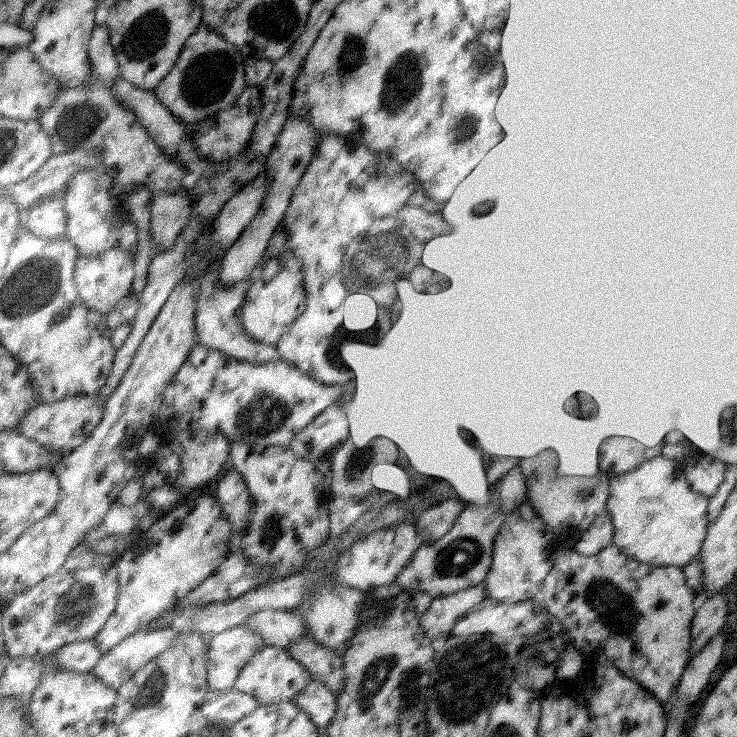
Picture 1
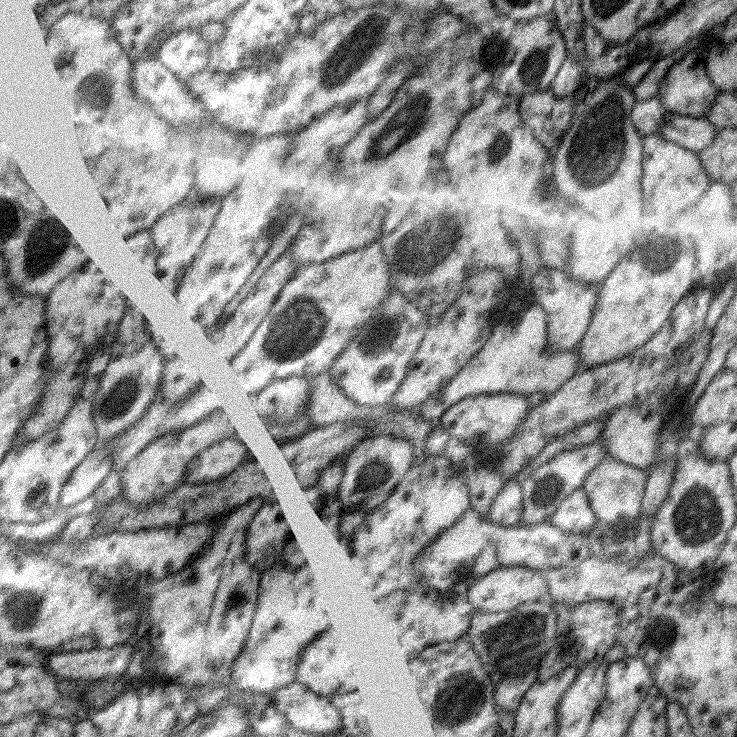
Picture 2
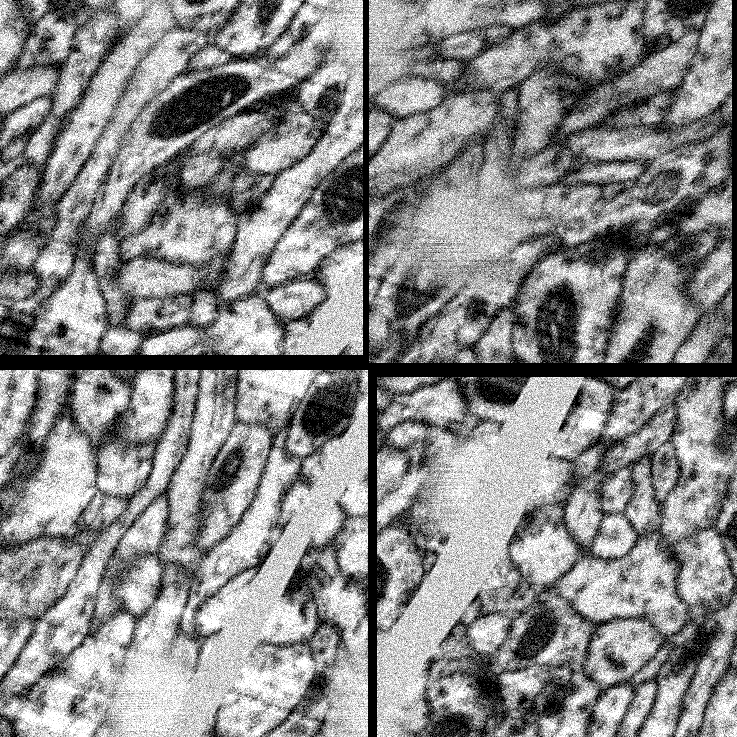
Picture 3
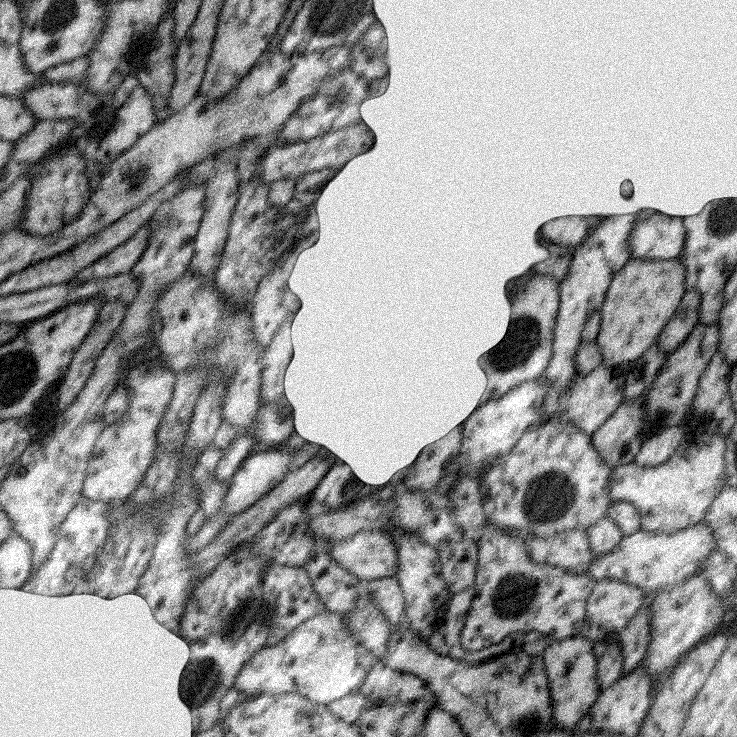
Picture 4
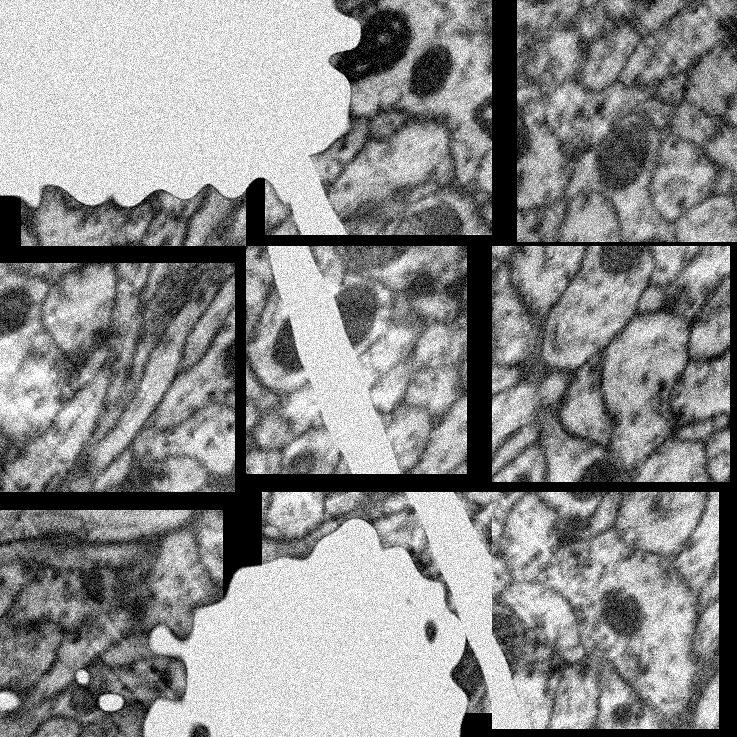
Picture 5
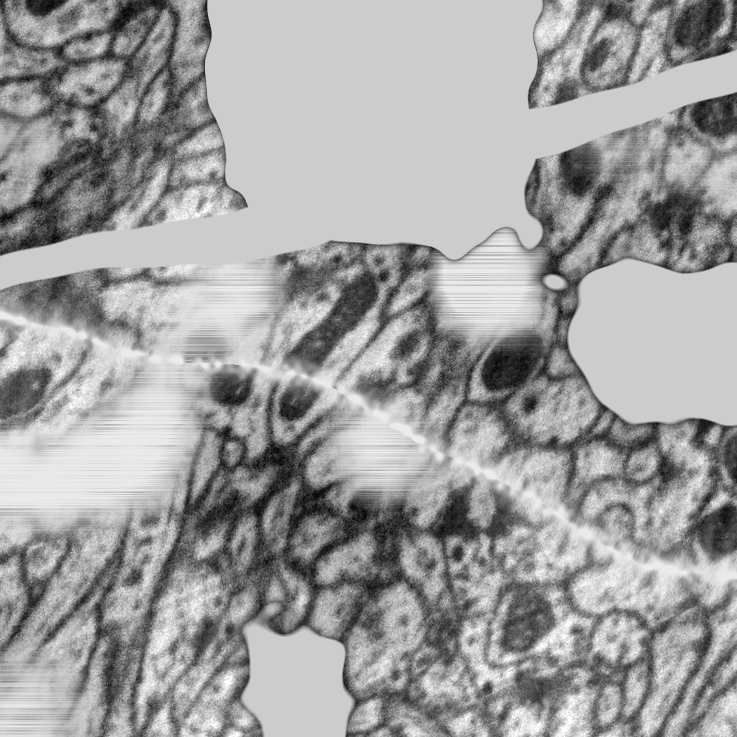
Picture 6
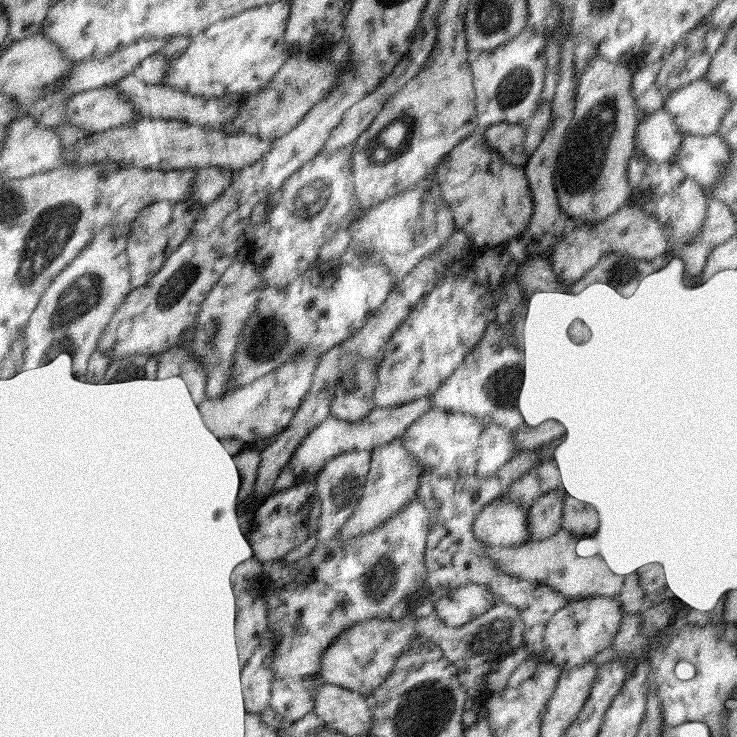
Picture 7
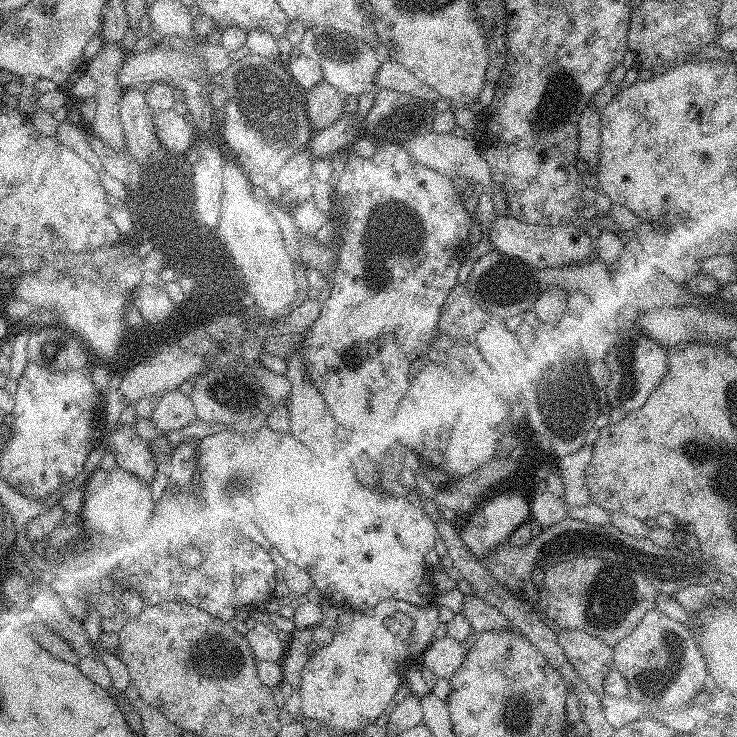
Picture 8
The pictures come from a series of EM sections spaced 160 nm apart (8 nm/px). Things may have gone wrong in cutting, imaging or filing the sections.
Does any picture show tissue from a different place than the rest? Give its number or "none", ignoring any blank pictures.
8

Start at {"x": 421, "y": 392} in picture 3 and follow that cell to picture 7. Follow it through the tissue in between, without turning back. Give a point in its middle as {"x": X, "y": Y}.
{"x": 334, "y": 438}

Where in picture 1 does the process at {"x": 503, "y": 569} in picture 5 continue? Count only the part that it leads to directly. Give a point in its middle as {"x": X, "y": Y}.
{"x": 446, "y": 610}

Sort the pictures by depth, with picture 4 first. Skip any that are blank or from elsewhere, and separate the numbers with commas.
4, 6, 3, 7, 2, 5, 1

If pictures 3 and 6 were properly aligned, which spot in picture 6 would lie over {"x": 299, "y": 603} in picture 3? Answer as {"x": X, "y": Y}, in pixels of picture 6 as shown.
{"x": 649, "y": 236}

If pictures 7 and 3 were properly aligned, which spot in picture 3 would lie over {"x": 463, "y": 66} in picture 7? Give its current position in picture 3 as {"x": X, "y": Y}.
{"x": 82, "y": 428}

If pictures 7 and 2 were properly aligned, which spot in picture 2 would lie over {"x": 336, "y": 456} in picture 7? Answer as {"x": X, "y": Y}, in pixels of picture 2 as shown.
{"x": 362, "y": 449}

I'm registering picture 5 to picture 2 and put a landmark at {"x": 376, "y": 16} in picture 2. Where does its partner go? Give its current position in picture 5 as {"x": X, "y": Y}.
{"x": 388, "y": 20}

